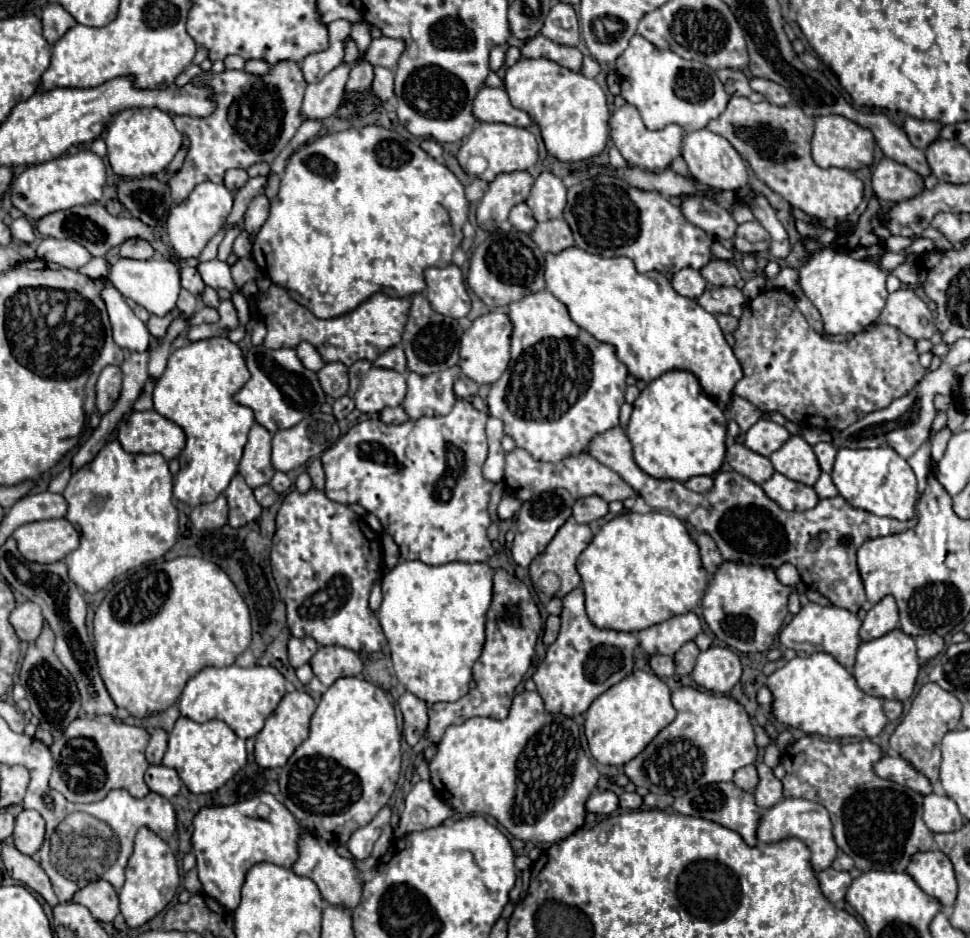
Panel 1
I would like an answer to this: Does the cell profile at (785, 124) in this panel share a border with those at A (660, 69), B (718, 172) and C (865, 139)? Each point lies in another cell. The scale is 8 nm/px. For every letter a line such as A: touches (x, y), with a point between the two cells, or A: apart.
A: touches (717, 117)
B: touches (730, 143)
C: touches (815, 162)

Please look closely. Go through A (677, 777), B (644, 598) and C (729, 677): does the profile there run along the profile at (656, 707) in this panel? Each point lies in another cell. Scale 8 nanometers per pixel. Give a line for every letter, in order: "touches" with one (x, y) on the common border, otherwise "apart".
A: touches (660, 730)
B: apart
C: apart

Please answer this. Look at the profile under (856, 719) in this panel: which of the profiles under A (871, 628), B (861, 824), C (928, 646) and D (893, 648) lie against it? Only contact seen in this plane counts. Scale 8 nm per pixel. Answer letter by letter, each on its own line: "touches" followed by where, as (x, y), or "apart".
A: apart
B: touches (836, 739)
C: apart
D: touches (861, 688)

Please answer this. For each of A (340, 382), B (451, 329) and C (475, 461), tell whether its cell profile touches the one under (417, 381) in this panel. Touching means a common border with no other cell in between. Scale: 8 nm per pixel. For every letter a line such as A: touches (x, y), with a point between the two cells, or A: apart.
A: apart
B: touches (431, 373)
C: touches (436, 416)

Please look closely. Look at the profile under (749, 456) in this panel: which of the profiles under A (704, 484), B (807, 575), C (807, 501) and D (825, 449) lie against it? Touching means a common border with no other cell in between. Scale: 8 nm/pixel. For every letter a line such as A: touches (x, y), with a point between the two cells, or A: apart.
A: apart
B: touches (747, 477)
C: touches (767, 479)
D: apart

